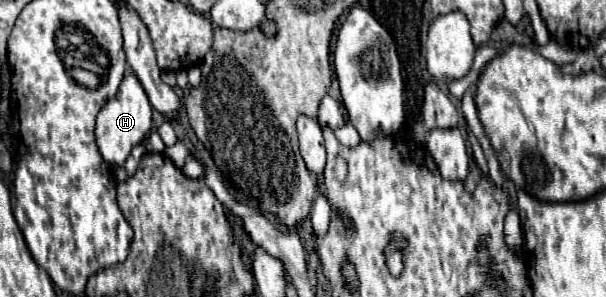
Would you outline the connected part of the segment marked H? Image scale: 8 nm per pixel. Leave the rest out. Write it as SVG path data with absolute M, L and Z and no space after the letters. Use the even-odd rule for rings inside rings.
M126 75L124 81L120 83L120 89L116 93L114 99L110 99L98 113L96 117L96 147L102 155L102 159L112 167L122 167L126 157L130 155L132 147L142 143L142 139L148 135L152 127L152 105L140 85L140 81L136 79L136 75Z

